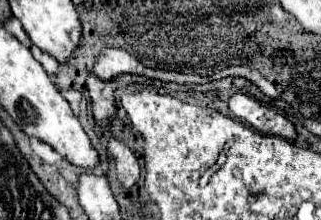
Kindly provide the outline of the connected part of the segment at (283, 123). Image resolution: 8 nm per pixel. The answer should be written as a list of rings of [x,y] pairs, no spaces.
[[[234,93],[228,99],[228,107],[236,119],[244,121],[246,125],[250,125],[254,131],[262,135],[276,135],[286,141],[296,139],[294,125],[284,115],[274,113],[272,109],[260,105],[254,97],[248,97],[244,93]]]

